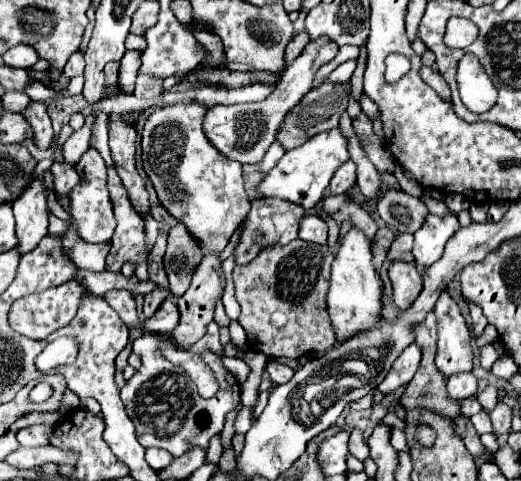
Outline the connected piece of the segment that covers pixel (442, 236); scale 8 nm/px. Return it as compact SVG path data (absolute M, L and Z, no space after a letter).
M447 212L445 216L427 214L427 222L423 222L421 230L415 232L415 246L413 256L417 264L431 266L443 256L443 246L447 244L447 238L459 230L461 224L457 220L455 212Z

